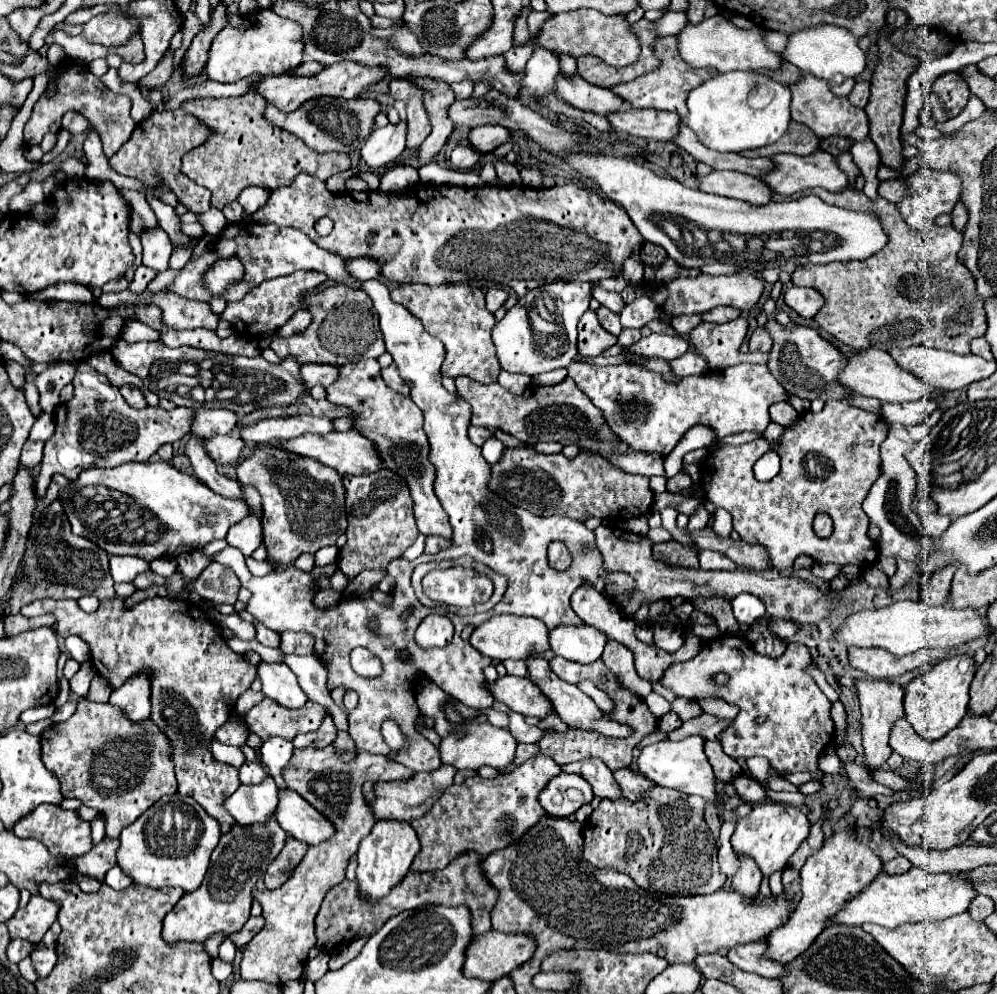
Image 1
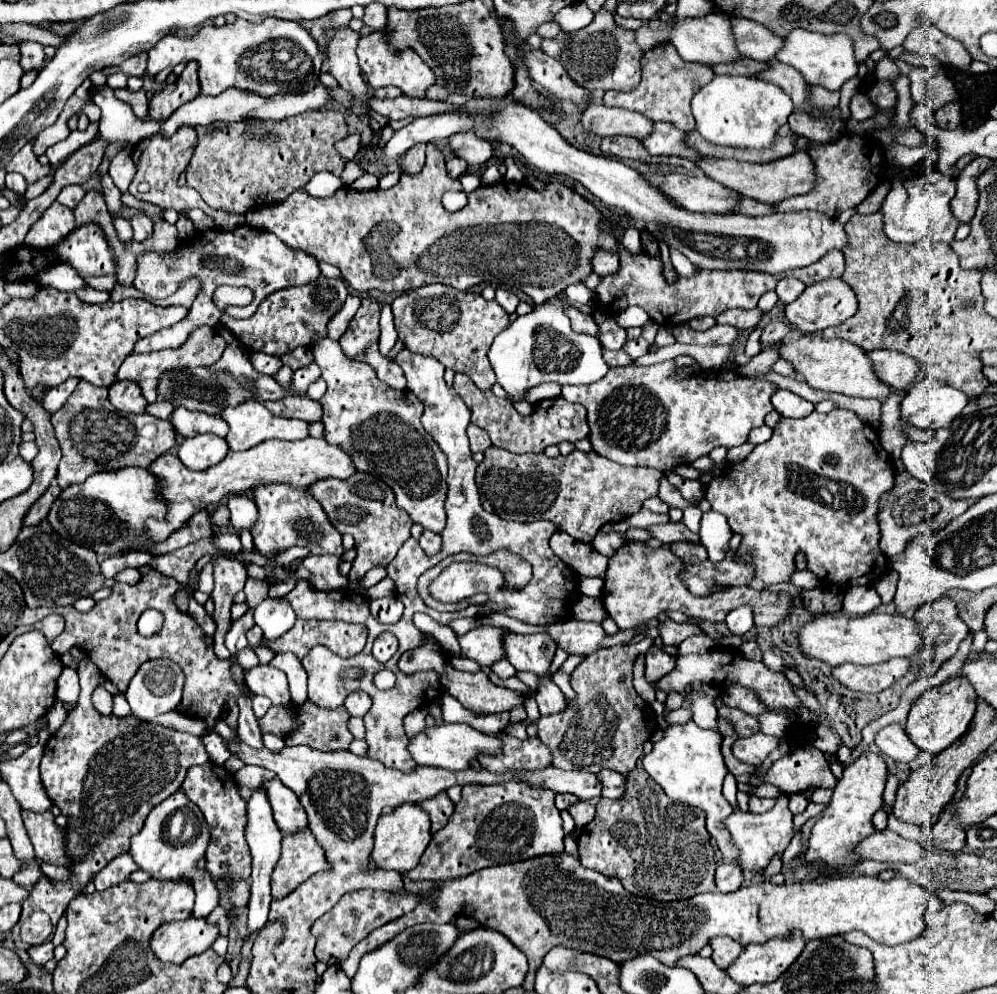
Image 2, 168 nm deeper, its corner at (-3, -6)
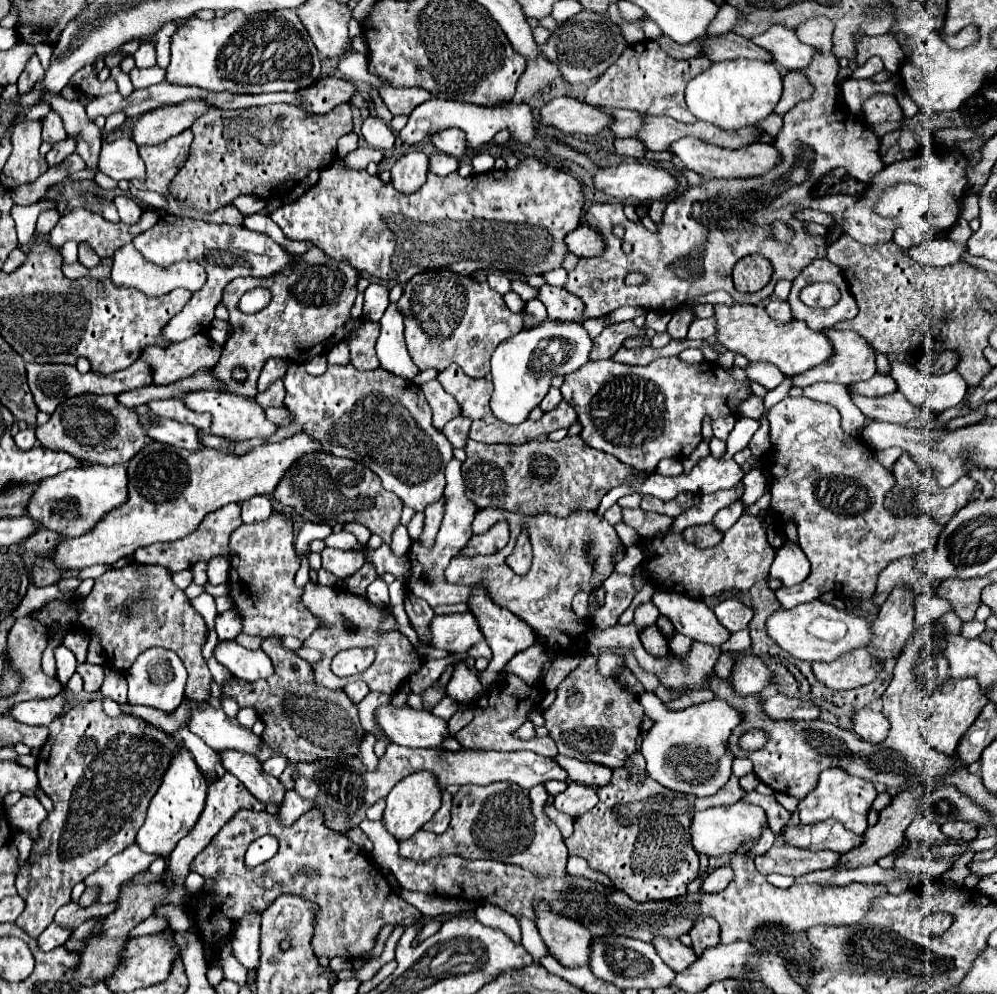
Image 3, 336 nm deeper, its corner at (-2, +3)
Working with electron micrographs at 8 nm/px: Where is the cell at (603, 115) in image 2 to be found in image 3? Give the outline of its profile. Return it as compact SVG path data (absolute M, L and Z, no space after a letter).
M558 97L540 109L540 125L554 127L566 135L596 135L606 129L610 117L596 107L572 97Z

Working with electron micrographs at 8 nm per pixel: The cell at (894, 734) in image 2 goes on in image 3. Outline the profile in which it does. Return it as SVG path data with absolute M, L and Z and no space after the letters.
M864 707L852 715L852 727L854 727L854 733L864 741L878 743L882 741L882 737L886 737L890 729L890 721L886 721L882 713L874 713L868 707Z

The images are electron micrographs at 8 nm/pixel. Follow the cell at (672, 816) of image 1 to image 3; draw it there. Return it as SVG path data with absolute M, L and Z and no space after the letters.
M636 751L622 767L612 769L610 783L598 787L600 803L574 821L574 833L564 843L570 855L584 857L594 871L608 875L636 903L676 899L686 895L688 883L698 873L698 853L690 849L690 837L686 837L690 817L694 811L736 803L744 795L734 775L712 797L690 797L666 789L648 777L644 757Z

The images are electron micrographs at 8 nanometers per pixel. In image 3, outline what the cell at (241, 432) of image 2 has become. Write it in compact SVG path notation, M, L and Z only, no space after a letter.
M200 389L200 391L184 393L178 399L194 413L210 413L212 415L210 433L218 433L220 437L230 437L234 441L252 439L252 437L270 437L270 433L274 433L276 429L276 425L266 419L264 409L256 403L256 399L250 399L250 397L240 397L234 393L224 393L224 391Z

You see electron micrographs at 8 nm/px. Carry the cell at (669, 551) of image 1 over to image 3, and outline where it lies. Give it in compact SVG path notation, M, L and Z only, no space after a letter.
M712 523L686 527L686 529L682 531L682 535L684 535L684 539L686 539L688 543L694 543L694 545L698 545L698 547L714 547L714 545L718 545L718 543L722 541L722 533L720 533Z

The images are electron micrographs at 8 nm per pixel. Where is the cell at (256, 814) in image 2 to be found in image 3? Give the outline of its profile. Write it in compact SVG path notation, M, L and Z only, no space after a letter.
M248 913L238 923L232 937L232 953L248 971L258 969L258 959L260 959L260 915L258 913Z

